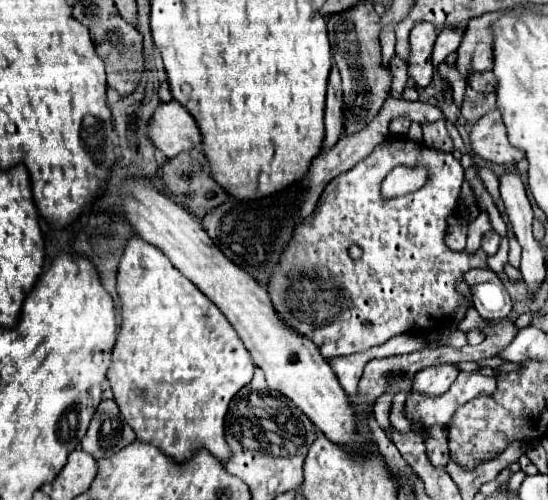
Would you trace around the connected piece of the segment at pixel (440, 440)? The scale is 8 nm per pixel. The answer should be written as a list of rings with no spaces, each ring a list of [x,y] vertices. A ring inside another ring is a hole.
[[[431,426],[427,430],[427,456],[433,466],[445,466],[449,462],[449,446],[447,446],[447,428]]]

